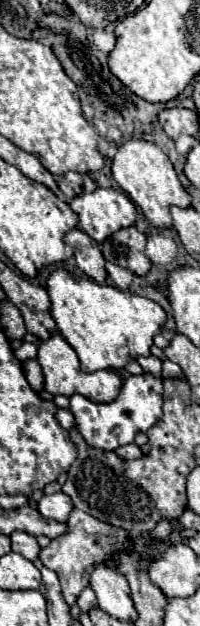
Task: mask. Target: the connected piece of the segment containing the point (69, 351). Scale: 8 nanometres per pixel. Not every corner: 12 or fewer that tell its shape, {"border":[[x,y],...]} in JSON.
{"border":[[58,333],[40,341],[38,363],[52,395],[110,403],[122,379],[84,373]]}

